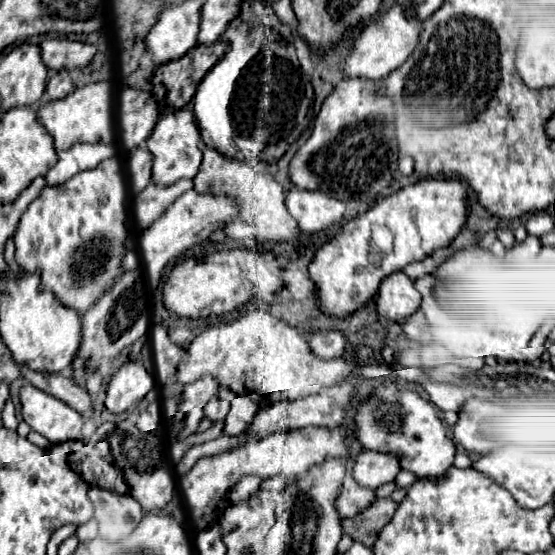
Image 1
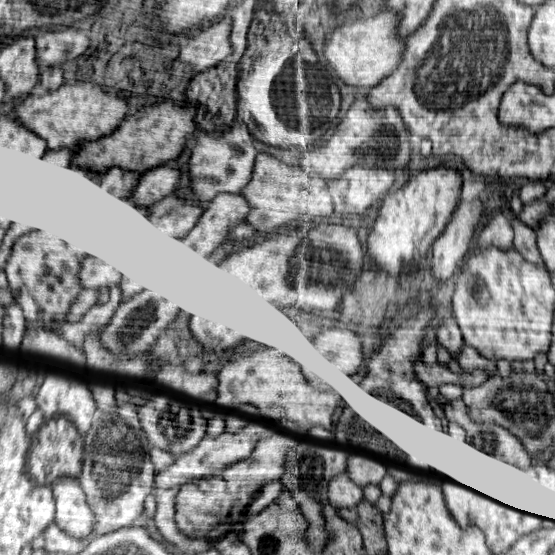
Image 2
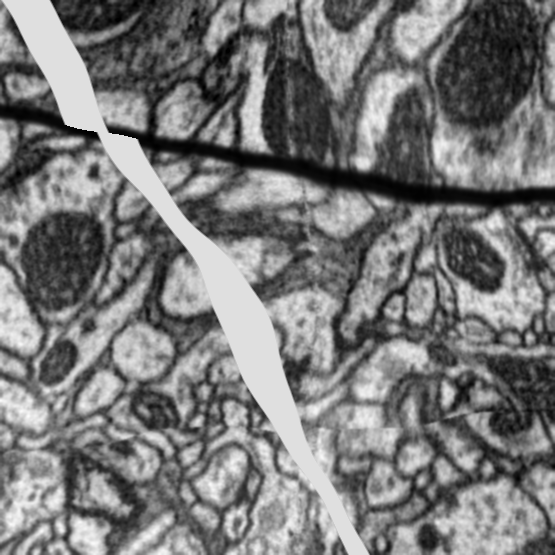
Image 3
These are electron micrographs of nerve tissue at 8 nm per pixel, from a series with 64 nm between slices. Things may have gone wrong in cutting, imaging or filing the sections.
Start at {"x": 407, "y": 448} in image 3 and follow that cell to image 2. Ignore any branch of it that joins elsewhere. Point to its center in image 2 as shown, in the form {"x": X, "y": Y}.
{"x": 363, "y": 468}

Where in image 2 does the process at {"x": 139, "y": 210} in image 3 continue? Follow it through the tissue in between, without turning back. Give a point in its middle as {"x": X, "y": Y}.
{"x": 100, "y": 271}

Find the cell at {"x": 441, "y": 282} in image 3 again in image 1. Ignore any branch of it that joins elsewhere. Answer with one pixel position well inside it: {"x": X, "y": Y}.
{"x": 417, "y": 331}

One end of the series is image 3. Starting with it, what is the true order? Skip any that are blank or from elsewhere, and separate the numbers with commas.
3, 1, 2

